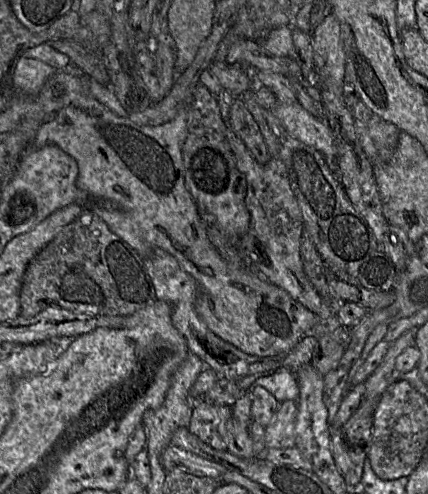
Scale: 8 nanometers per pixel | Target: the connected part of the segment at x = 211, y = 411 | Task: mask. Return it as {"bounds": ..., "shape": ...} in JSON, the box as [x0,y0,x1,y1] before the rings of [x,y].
{"bounds":[188,398,232,451],"shape":[[[203,398],[192,403],[188,429],[203,442],[220,451],[227,449],[228,422],[232,418],[231,408],[213,405]]]}

